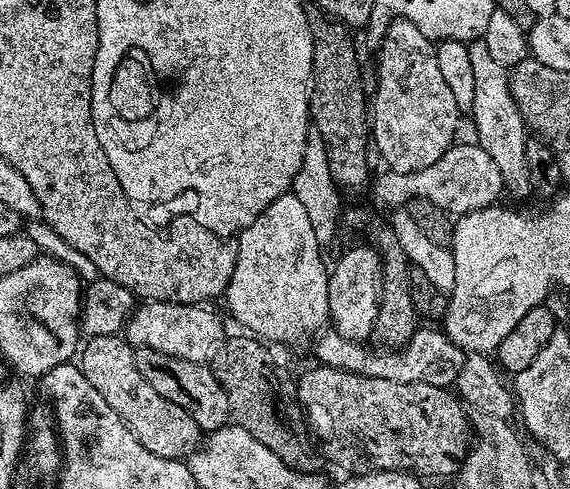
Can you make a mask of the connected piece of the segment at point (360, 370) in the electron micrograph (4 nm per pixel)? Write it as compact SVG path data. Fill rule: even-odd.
M419 328L414 331L413 336L406 341L405 346L401 349L377 348L378 350L365 350L367 347L361 342L349 342L348 339L336 332L329 333L323 333L316 342L316 347L318 346L317 361L321 365L357 374L367 374L370 378L379 378L380 380L419 382L420 384L436 384L450 388L457 383L467 356L467 351L461 350L457 344L446 337L441 329Z

